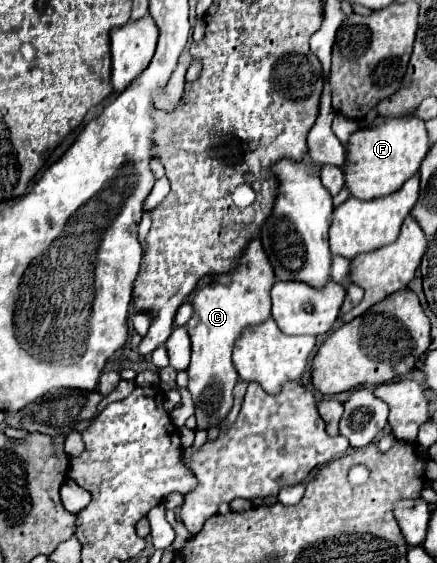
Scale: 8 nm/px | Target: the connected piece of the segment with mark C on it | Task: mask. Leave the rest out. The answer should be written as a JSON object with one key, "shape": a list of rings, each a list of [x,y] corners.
{"shape":[[[253,240],[249,242],[249,248],[245,248],[245,256],[241,258],[237,272],[231,272],[231,276],[215,276],[209,286],[197,290],[191,296],[195,314],[187,322],[191,336],[187,388],[195,402],[197,430],[207,432],[215,422],[227,418],[229,410],[233,408],[233,388],[239,382],[239,374],[231,362],[231,352],[243,330],[255,328],[271,316],[269,290],[273,284],[273,268],[265,256],[261,242]]]}

